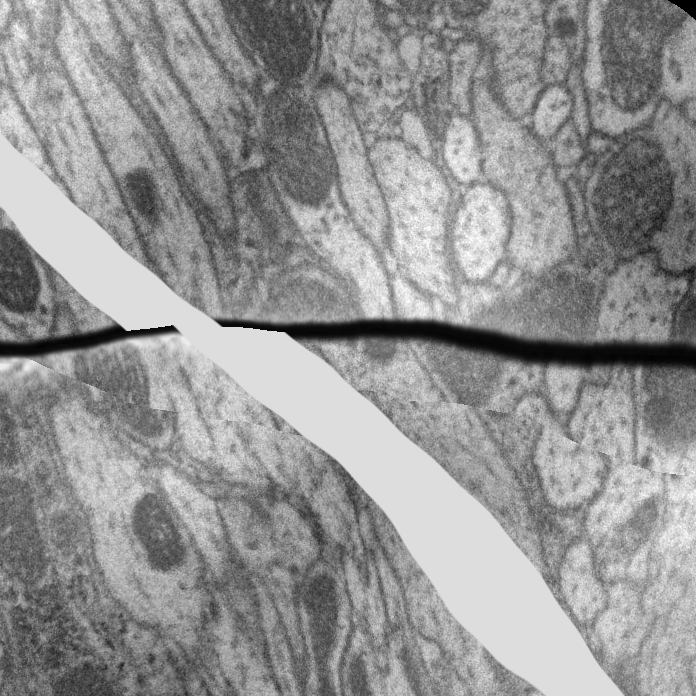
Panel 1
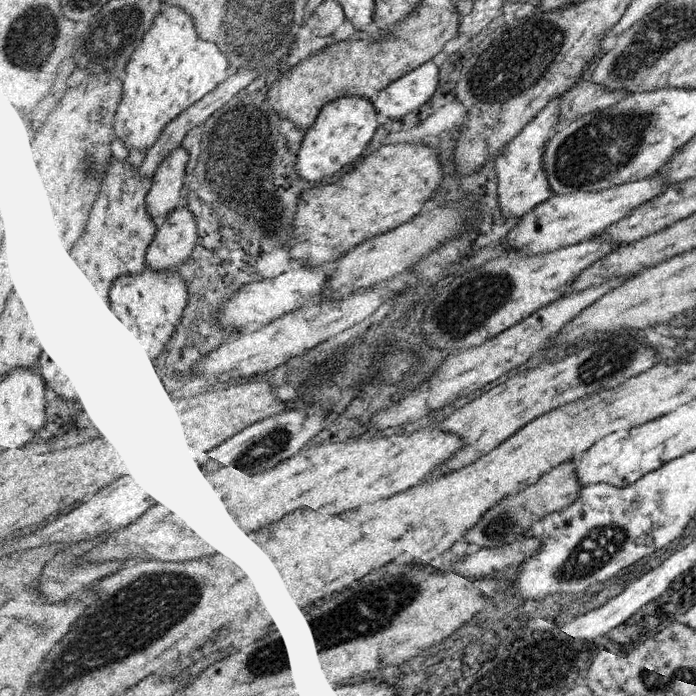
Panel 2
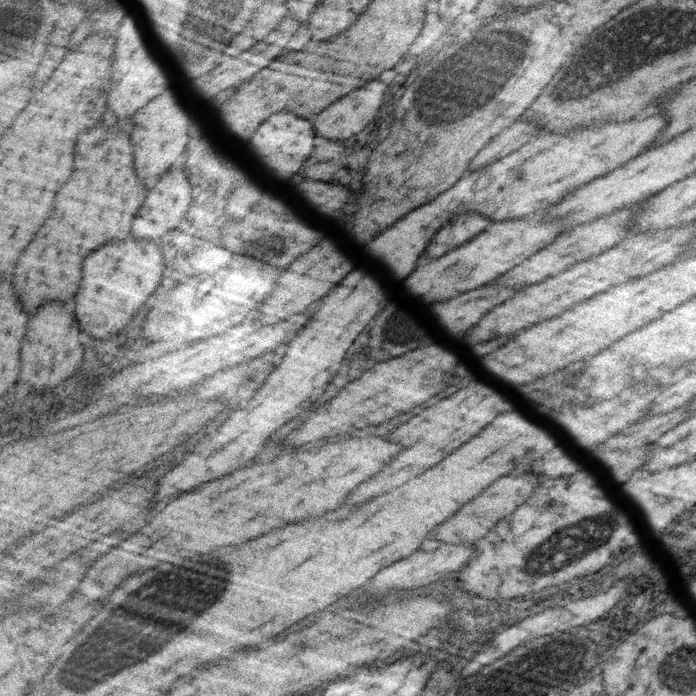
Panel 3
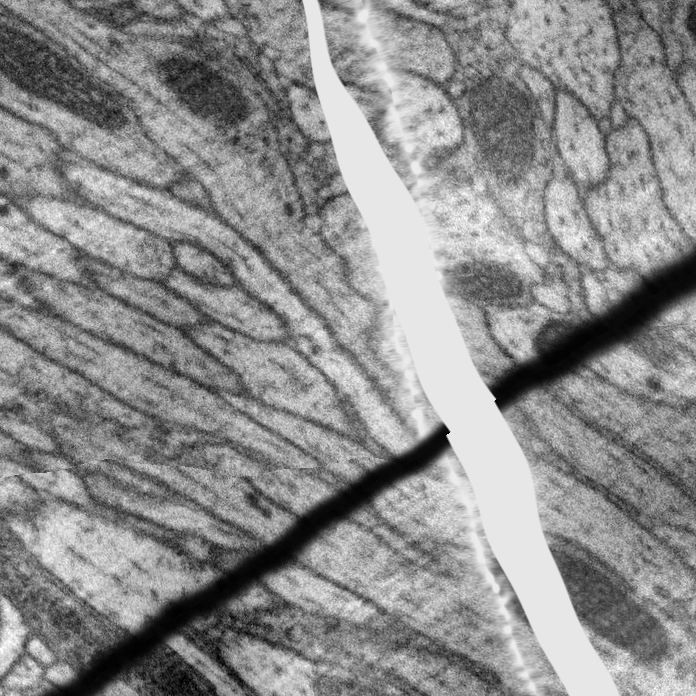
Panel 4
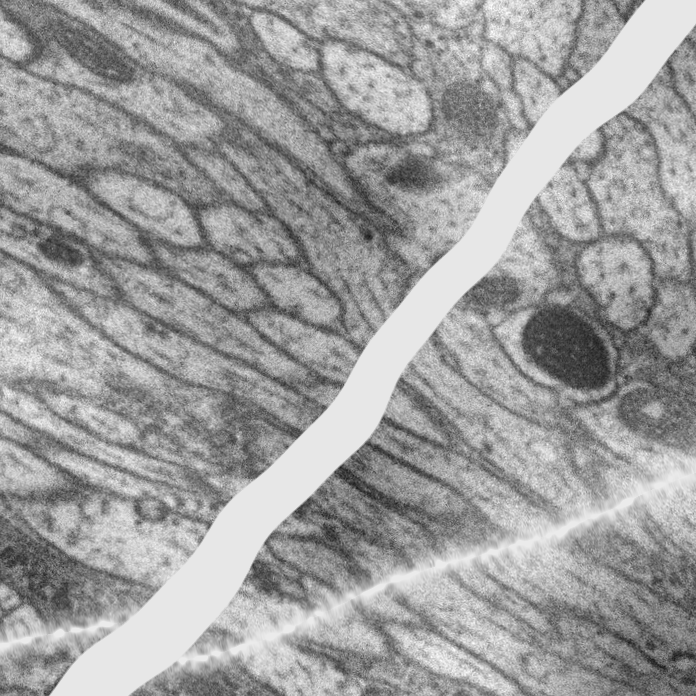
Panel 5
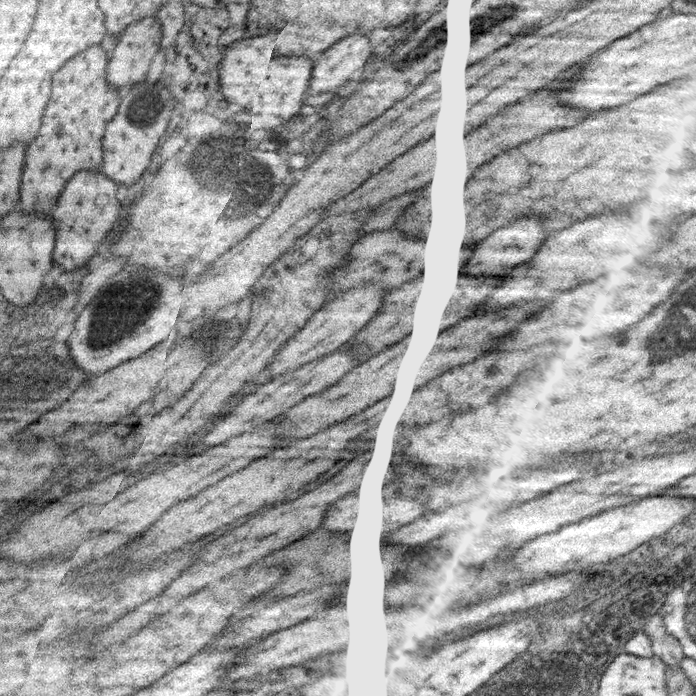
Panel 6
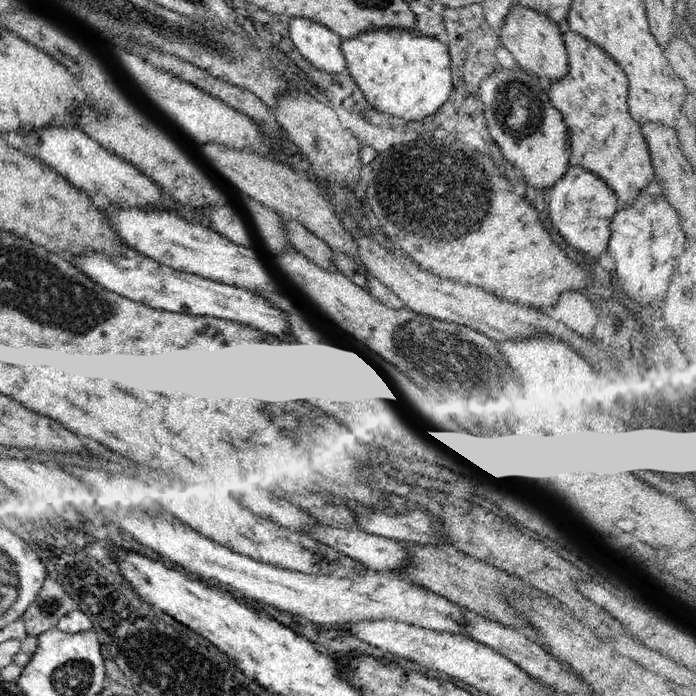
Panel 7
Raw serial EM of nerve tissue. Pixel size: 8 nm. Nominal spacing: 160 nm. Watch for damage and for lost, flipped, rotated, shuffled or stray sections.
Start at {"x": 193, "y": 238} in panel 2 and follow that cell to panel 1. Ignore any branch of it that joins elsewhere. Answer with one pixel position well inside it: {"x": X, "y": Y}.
{"x": 565, "y": 374}

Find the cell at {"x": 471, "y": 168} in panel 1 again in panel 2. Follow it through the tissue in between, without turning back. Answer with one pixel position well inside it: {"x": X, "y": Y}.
{"x": 406, "y": 95}

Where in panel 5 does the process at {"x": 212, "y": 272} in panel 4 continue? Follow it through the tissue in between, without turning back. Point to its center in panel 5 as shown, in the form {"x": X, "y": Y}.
{"x": 241, "y": 238}

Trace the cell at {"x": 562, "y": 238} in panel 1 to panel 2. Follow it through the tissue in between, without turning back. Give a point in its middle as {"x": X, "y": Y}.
{"x": 361, "y": 68}

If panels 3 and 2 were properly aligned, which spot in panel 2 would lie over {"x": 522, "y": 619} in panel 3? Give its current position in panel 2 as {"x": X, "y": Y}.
{"x": 514, "y": 617}

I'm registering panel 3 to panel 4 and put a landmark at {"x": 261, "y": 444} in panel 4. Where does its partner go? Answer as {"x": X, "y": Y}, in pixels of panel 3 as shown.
{"x": 426, "y": 393}

